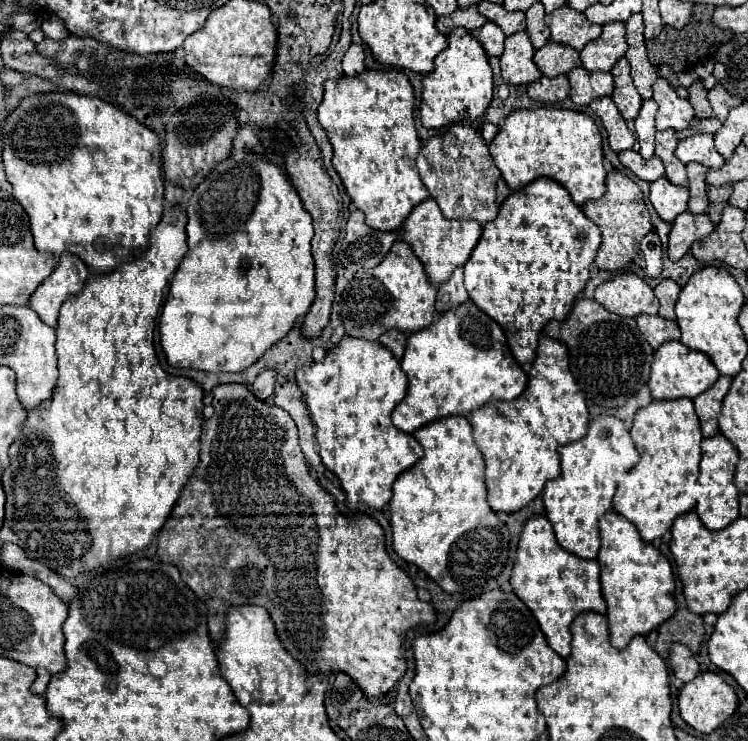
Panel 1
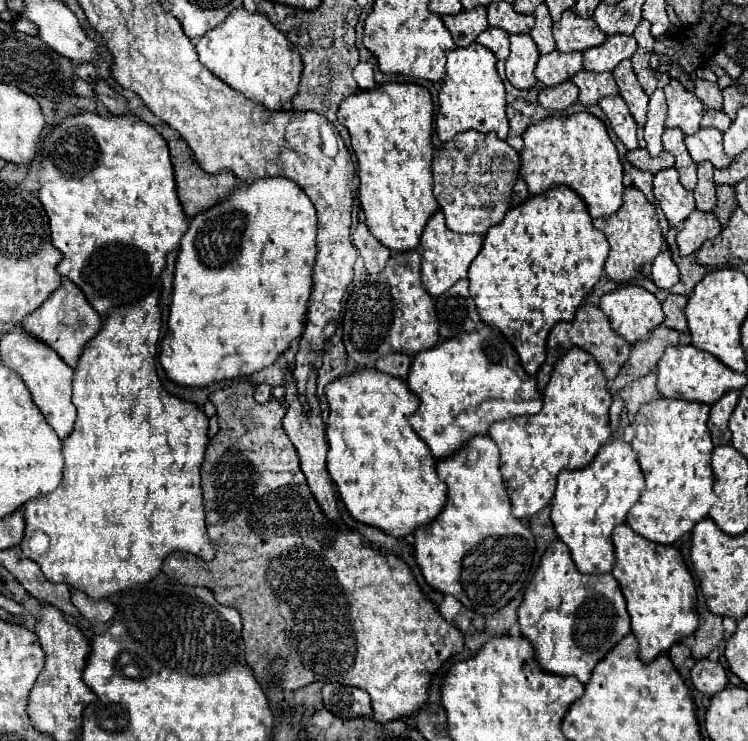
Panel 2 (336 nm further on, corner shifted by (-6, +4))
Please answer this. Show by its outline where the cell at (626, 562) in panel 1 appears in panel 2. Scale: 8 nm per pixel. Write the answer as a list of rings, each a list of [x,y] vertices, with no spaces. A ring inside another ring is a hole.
[[[626,523],[614,527],[612,539],[616,549],[612,575],[626,597],[628,613],[632,617],[632,633],[640,641],[640,659],[650,663],[654,657],[668,653],[674,643],[698,629],[696,585],[676,547],[652,543],[634,533]]]

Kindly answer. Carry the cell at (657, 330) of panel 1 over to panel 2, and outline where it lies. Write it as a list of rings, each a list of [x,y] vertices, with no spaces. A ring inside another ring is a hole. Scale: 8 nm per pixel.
[[[664,325],[656,327],[652,331],[652,335],[646,341],[640,341],[632,347],[628,365],[622,367],[622,371],[618,373],[618,377],[610,383],[612,389],[622,389],[626,383],[644,377],[646,373],[654,371],[654,367],[658,365],[660,357],[664,355],[664,349],[670,345],[690,345],[690,335],[688,333],[680,333],[674,329],[668,329]]]

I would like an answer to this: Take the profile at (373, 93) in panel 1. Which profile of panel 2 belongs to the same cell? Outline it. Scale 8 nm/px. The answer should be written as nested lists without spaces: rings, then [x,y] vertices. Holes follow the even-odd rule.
[[[384,83],[370,91],[358,91],[342,101],[338,109],[338,121],[346,125],[352,139],[352,149],[358,159],[358,197],[366,215],[370,233],[390,251],[412,251],[420,245],[420,235],[428,219],[438,211],[438,203],[432,195],[432,123],[434,105],[426,87],[414,83]]]

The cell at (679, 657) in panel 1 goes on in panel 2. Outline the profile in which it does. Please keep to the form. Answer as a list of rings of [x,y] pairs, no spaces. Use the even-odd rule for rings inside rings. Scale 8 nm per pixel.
[[[702,659],[702,661],[696,661],[696,665],[692,667],[690,671],[692,675],[692,683],[694,687],[712,697],[714,693],[722,691],[726,685],[728,685],[728,677],[726,677],[726,671],[720,663],[714,663],[710,659]]]

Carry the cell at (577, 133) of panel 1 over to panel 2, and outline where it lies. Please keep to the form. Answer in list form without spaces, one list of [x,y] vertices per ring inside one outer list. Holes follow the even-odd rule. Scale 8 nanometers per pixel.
[[[586,111],[570,117],[548,117],[534,123],[522,139],[524,149],[520,153],[520,175],[526,179],[532,195],[540,195],[554,185],[566,185],[584,199],[592,219],[608,217],[620,209],[624,191],[622,163],[598,117]]]

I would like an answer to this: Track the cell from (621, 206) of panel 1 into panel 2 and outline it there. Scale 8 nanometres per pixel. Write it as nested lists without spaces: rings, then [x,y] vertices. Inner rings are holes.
[[[636,187],[624,189],[624,203],[618,213],[610,217],[600,217],[594,225],[606,235],[610,243],[610,255],[606,259],[606,275],[616,283],[628,283],[636,277],[648,277],[652,261],[664,247],[664,237],[658,225],[656,207],[644,197]]]

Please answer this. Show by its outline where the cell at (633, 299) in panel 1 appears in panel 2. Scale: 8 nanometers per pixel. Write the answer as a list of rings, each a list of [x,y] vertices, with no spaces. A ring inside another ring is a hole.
[[[624,285],[602,295],[600,309],[606,313],[610,327],[630,345],[644,341],[664,321],[660,301],[638,285]]]

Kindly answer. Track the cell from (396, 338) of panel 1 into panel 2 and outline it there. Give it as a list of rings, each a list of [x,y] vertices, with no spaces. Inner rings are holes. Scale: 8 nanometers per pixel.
[[[390,353],[390,355],[382,357],[382,359],[378,359],[376,369],[382,371],[382,373],[388,373],[392,377],[398,377],[398,379],[404,379],[406,381],[410,363],[412,363],[412,357],[402,355],[402,353]]]

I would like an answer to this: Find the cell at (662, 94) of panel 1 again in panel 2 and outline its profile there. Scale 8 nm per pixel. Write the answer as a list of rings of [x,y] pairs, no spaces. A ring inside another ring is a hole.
[[[670,79],[670,83],[664,87],[664,93],[668,101],[666,127],[678,127],[686,135],[694,135],[700,129],[700,119],[704,113],[702,101],[692,91],[686,91],[676,79]]]

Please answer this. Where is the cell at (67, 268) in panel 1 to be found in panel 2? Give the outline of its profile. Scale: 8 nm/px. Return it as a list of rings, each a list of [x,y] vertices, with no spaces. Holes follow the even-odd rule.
[[[64,279],[62,285],[48,297],[48,301],[22,321],[22,329],[28,335],[44,341],[50,349],[58,353],[58,357],[62,357],[74,369],[78,365],[84,345],[102,329],[102,317],[92,309],[82,291],[72,281]]]

